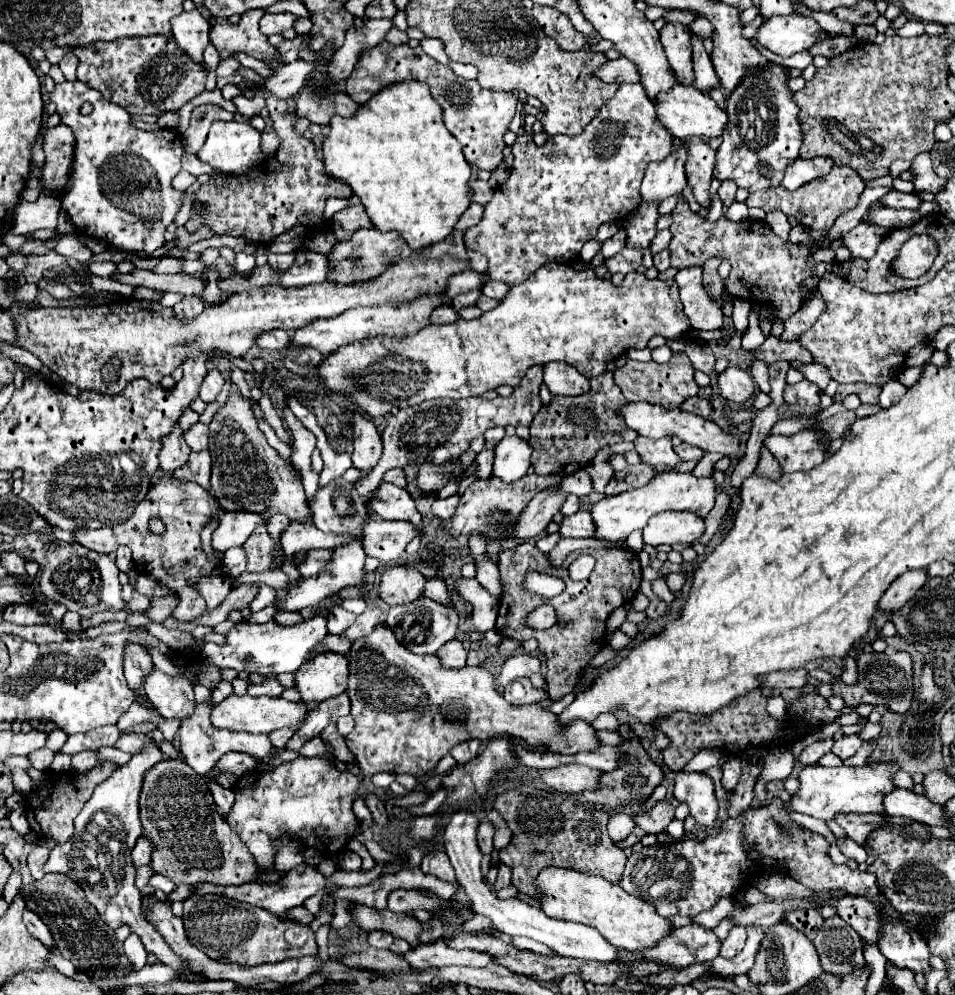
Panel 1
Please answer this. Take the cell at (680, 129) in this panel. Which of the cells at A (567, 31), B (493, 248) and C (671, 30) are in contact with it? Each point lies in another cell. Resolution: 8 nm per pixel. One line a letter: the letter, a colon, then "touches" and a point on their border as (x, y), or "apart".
A: apart
B: touches (660, 122)
C: touches (684, 84)

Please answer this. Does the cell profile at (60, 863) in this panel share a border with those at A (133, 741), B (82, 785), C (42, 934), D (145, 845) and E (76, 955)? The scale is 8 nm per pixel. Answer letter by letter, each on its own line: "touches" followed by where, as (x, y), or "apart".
A: touches (142, 748)
B: touches (84, 806)
C: apart
D: touches (132, 850)
E: touches (85, 896)

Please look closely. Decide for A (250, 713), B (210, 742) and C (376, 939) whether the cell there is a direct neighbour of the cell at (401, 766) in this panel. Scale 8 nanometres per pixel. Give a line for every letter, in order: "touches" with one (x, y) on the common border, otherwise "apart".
A: apart
B: apart
C: apart

